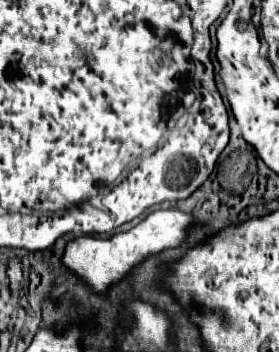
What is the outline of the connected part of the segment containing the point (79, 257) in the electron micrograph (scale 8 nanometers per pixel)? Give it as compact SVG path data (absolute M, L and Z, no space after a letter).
M160 209L160 211L150 213L134 229L130 229L126 233L118 233L118 235L114 235L110 239L78 237L78 239L70 241L62 261L64 261L64 265L68 269L82 275L94 289L104 291L108 285L122 279L144 257L148 257L152 253L160 253L162 249L168 249L168 247L176 247L182 241L184 231L190 225L190 221L192 219L188 215L184 215L182 211L178 211L178 209L164 209L164 211Z

